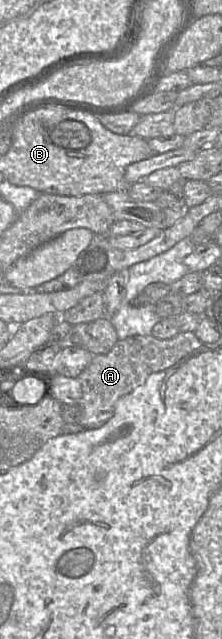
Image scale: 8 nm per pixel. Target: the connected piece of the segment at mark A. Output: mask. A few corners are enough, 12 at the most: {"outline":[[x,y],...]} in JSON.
{"outline":[[194,332],[137,335],[93,356],[77,377],[84,429],[119,398],[203,343]]}

